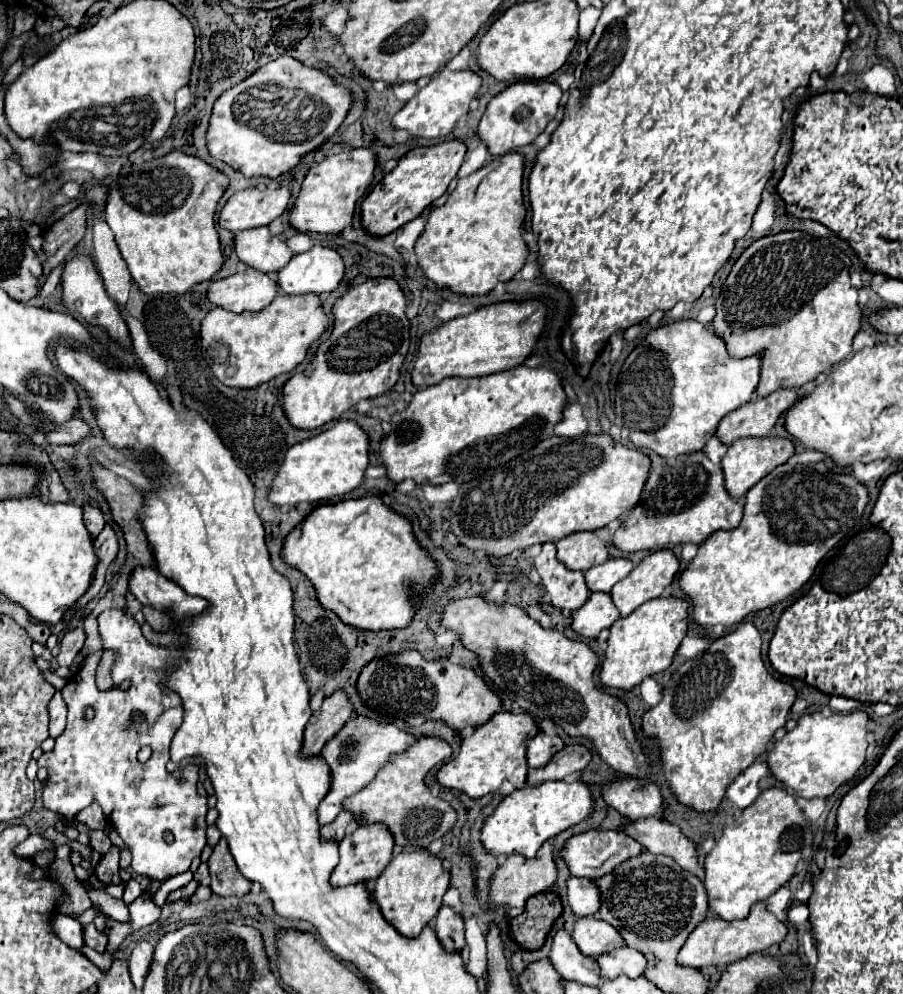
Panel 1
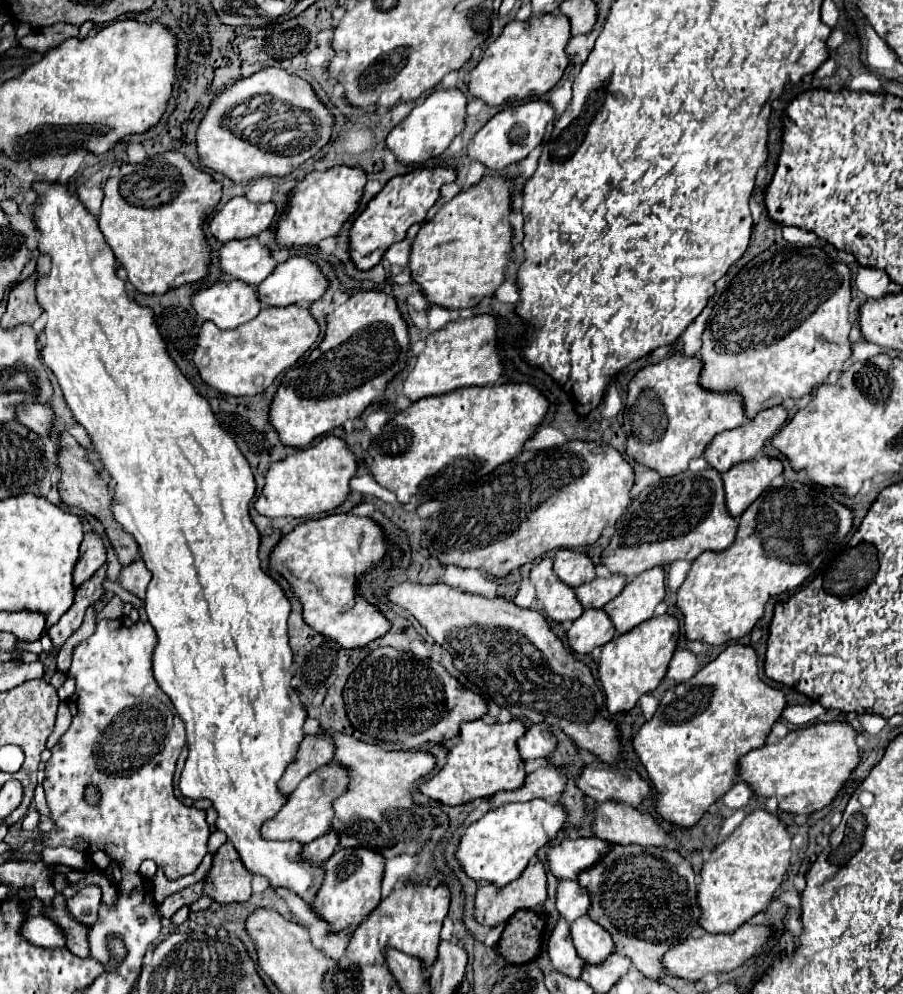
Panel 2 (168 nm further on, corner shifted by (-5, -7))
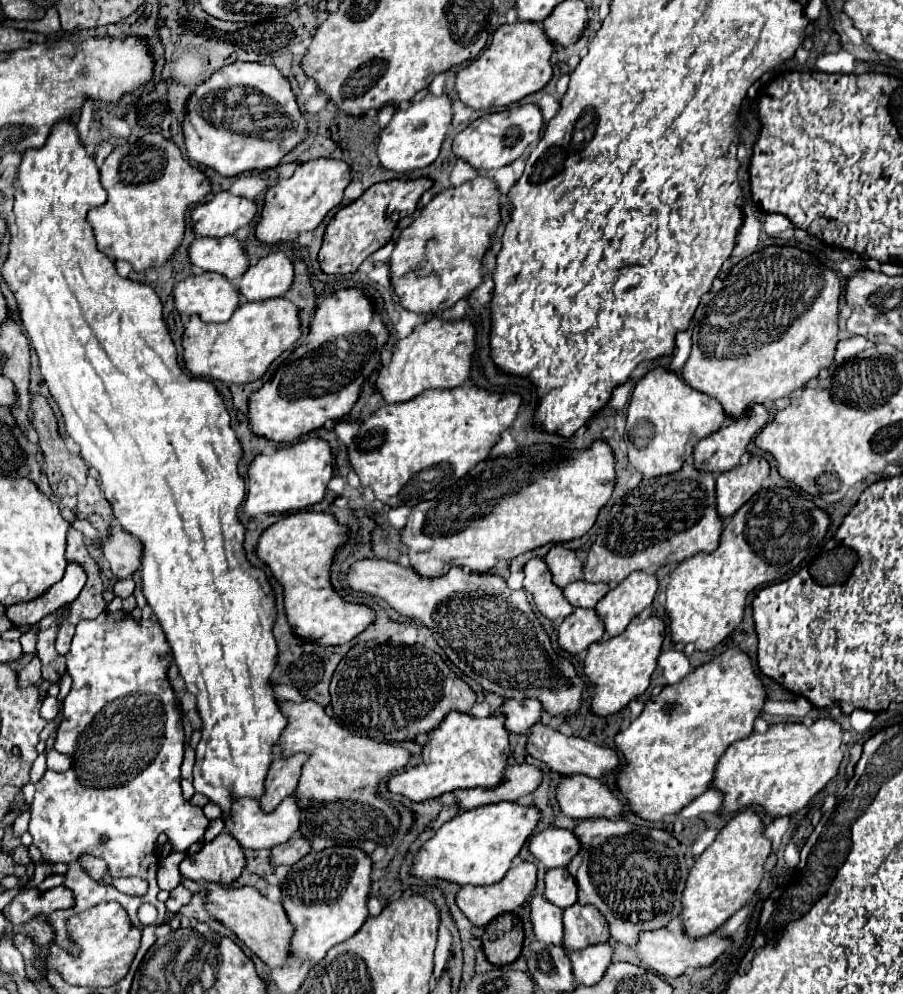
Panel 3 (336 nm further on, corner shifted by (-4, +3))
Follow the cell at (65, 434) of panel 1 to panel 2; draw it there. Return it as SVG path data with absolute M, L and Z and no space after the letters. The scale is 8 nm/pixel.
M19 403L15 407L15 421L29 427L37 435L47 435L53 421L53 411L49 405L41 403Z

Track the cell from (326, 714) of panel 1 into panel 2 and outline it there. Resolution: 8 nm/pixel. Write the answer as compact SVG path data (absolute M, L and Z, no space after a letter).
M309 735L301 741L295 759L289 763L281 781L277 783L281 795L289 797L293 789L315 769L329 763L333 757L333 739L325 735Z

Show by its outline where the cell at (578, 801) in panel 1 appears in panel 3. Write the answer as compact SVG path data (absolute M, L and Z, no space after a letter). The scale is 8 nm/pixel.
M500 801L496 805L484 805L478 809L470 809L460 813L458 817L454 817L452 821L444 823L436 835L424 843L424 847L420 849L416 861L414 861L414 869L412 873L422 877L422 879L446 879L446 881L454 881L458 885L492 885L504 879L504 875L510 869L512 859L520 853L520 849L524 847L526 839L534 833L536 825L540 821L540 809L534 805L518 805L518 803L510 803L510 801Z

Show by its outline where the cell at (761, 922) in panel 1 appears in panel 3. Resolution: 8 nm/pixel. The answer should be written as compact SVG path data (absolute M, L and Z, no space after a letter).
M672 919L664 929L658 931L644 931L640 933L640 941L636 947L638 957L648 963L654 971L658 971L660 975L668 975L668 977L678 977L684 975L686 969L698 969L698 967L708 967L712 965L720 955L724 955L730 947L734 945L732 937L720 937L716 931L706 935L706 937L698 937L692 939L686 935L682 921L680 919Z

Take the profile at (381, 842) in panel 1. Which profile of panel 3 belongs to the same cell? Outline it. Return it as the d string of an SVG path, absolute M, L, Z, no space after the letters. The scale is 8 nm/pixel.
M328 847L318 853L308 853L302 861L296 863L294 871L282 883L282 905L286 909L288 919L296 927L296 933L292 937L292 955L320 961L330 947L350 939L360 929L360 925L368 917L366 903L372 885L370 873L372 873L372 859L362 849L352 849L352 847Z

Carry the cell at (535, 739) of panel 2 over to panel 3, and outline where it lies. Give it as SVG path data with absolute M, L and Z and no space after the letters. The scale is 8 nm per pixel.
M536 699L504 701L500 713L506 715L506 729L514 735L528 735L528 729L542 717L542 705Z

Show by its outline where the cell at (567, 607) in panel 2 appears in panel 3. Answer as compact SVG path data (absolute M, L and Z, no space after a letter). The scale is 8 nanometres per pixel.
M530 559L526 565L524 565L524 589L532 595L538 611L550 619L550 621L556 621L556 619L564 619L568 617L574 607L566 601L562 589L558 585L554 585L552 581L552 573L546 565L544 559Z

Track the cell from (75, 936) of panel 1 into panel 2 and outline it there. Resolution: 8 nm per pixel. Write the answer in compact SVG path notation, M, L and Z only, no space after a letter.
M33 917L33 919L23 921L21 934L31 945L39 945L39 947L63 947L65 945L61 929L53 921L47 921L45 917Z

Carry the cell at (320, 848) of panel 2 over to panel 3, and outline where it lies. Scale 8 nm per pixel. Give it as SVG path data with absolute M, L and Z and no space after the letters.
M298 835L298 837L294 837L286 843L280 843L272 849L272 865L294 865L308 853L310 853L308 841L304 841Z

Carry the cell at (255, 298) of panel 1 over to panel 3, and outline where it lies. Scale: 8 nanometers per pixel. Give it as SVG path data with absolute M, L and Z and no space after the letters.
M202 273L188 277L174 287L176 309L182 315L200 315L206 323L228 321L242 303L232 281L224 281L220 273Z

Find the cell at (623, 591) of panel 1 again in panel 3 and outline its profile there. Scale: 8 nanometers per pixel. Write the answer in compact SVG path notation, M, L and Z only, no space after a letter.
M636 571L610 589L594 607L604 621L606 633L620 635L632 617L640 615L652 605L658 591L658 579L652 573Z

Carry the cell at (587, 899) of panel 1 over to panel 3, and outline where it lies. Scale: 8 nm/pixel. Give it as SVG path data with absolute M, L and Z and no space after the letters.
M548 869L544 883L546 883L544 897L550 903L566 909L566 907L572 907L578 901L576 881L566 869Z

